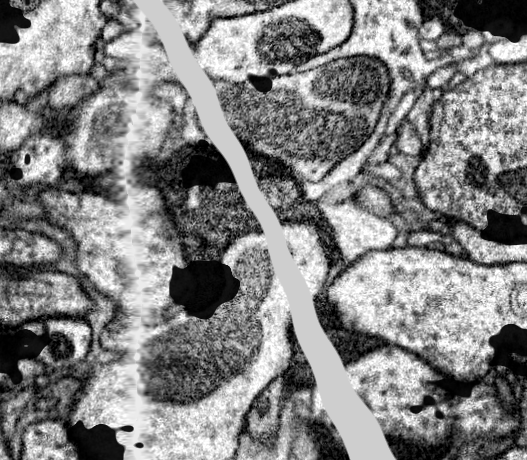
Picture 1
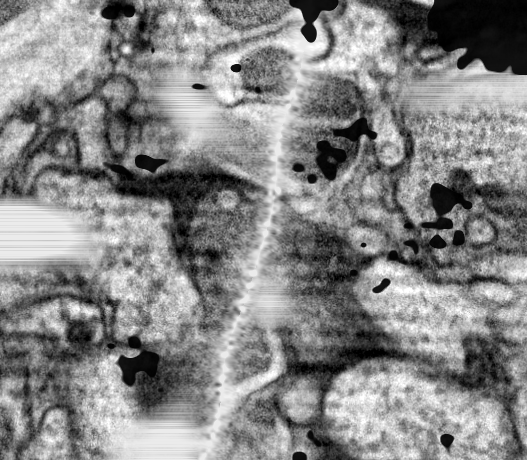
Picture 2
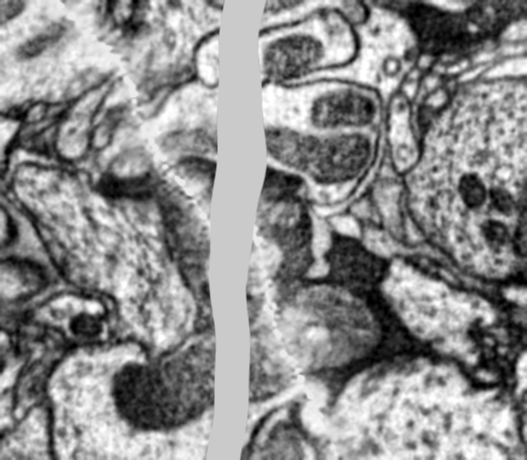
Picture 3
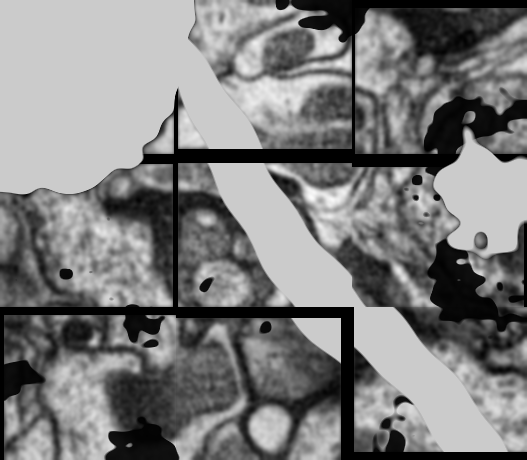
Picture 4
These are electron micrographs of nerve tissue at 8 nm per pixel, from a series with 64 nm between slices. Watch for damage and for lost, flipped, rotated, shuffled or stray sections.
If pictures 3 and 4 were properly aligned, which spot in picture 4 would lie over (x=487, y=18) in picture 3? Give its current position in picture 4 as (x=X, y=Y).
(x=492, y=15)

